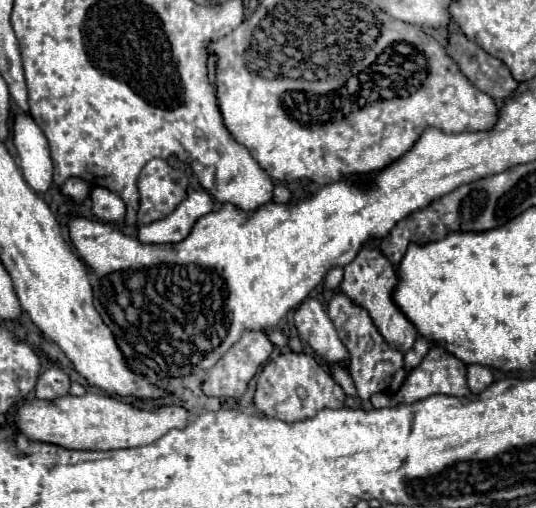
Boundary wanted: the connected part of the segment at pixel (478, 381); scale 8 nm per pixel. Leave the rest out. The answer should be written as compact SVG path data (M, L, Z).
M469 365L467 367L467 383L471 393L481 393L483 389L487 389L493 383L493 373L489 367L483 365Z

